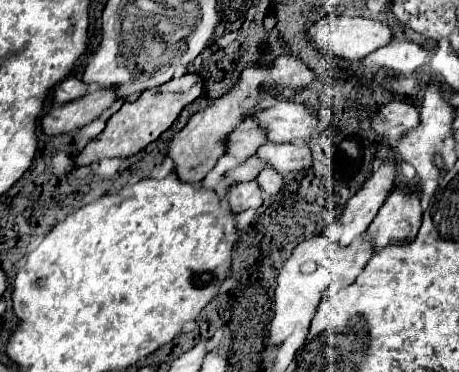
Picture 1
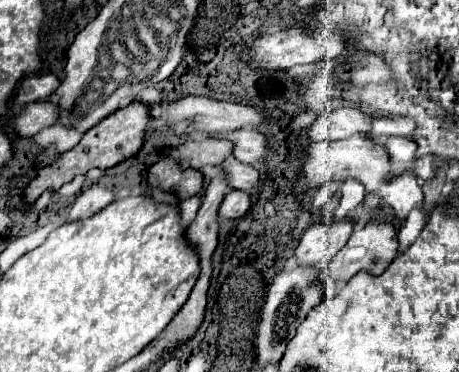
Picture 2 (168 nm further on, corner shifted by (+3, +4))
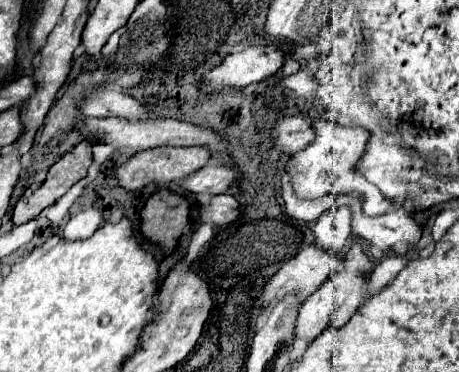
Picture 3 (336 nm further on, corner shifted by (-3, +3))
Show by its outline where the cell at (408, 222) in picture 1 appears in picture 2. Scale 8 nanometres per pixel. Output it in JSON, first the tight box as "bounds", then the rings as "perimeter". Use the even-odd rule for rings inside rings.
{"bounds":[328,218,396,282],"perimeter":[[[372,218],[366,226],[356,228],[348,240],[348,244],[336,254],[336,258],[328,264],[328,274],[336,282],[348,282],[358,272],[368,272],[370,276],[378,276],[384,272],[384,268],[394,260],[396,256],[396,230],[390,222],[382,222],[378,218]]]}

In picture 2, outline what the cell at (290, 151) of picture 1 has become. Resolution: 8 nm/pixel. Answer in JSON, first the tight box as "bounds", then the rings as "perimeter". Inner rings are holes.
{"bounds":[208,120,268,164],"perimeter":[[[264,120],[264,124],[260,124],[260,126],[246,126],[242,130],[218,132],[218,134],[208,134],[208,136],[210,138],[230,140],[234,144],[232,156],[238,162],[242,162],[242,164],[254,164],[258,158],[262,158],[264,154],[268,154],[266,138],[262,136],[262,132],[265,131],[267,123],[268,121]]]}

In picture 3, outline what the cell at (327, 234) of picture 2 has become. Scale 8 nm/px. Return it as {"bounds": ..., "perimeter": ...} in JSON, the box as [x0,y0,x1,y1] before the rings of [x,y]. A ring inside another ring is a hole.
{"bounds":[262,245,338,307],"perimeter":[[[308,245],[296,257],[284,263],[280,271],[266,283],[262,293],[262,307],[268,307],[274,299],[288,293],[302,293],[308,297],[320,283],[338,269],[336,255],[328,253],[320,245]]]}

